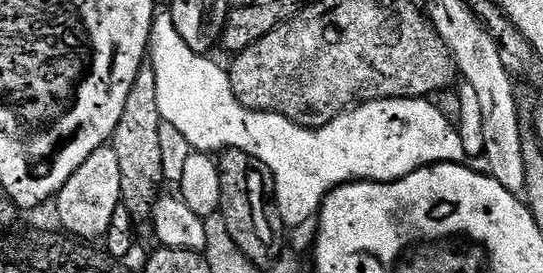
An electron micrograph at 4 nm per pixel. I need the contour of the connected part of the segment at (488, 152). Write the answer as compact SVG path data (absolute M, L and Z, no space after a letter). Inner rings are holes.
M470 19L462 23L442 23L439 35L452 48L461 78L474 86L483 105L484 160L489 174L513 195L521 196L526 190L526 162L522 152L524 124L518 120L518 99L514 96L515 80L500 61L500 49L486 31L478 31Z

